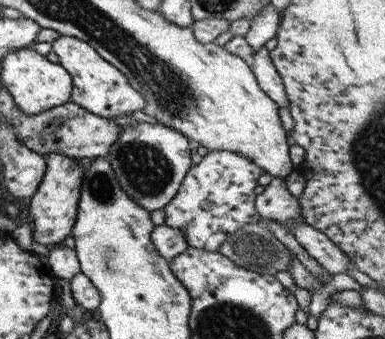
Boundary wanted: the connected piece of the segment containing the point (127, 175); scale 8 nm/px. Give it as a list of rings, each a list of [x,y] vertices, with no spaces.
[[[136,122],[120,127],[119,135],[116,137],[114,144],[109,146],[109,151],[104,155],[104,158],[112,167],[115,179],[125,195],[151,213],[156,209],[162,209],[177,193],[183,176],[192,166],[189,156],[189,139],[183,134],[165,126]]]

